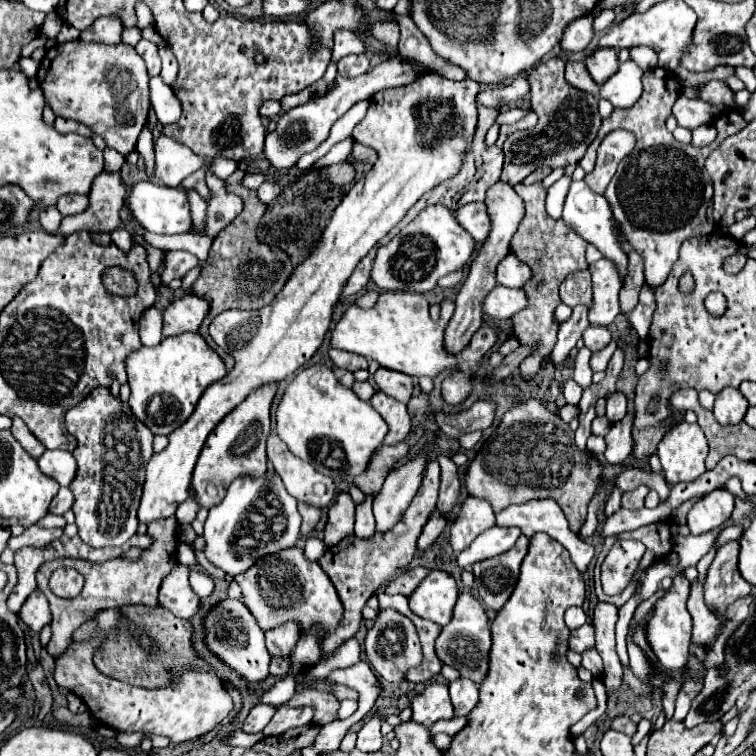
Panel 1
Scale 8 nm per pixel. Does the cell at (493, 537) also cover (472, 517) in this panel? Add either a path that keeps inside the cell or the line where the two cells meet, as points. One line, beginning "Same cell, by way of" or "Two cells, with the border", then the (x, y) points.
Two cells, with the border (457, 555), (462, 550), (468, 548), (482, 532), (495, 525)

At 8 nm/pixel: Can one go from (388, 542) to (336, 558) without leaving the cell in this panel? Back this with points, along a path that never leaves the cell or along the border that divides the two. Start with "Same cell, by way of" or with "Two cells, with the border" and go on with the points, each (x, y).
Same cell, by way of (362, 548)

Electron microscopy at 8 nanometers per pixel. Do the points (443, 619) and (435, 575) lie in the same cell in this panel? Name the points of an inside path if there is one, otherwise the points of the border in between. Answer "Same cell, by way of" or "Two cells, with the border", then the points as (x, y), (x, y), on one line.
Same cell, by way of (438, 618), (442, 580)

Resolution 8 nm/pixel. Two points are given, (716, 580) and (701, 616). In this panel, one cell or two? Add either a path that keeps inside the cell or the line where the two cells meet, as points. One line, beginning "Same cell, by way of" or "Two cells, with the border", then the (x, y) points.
Two cells, with the border (717, 551), (714, 561), (708, 568), (704, 582), (706, 606), (713, 612), (713, 615), (718, 616), (718, 618), (724, 618), (728, 607), (739, 600)

